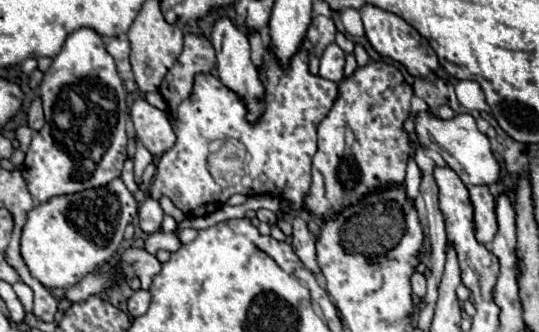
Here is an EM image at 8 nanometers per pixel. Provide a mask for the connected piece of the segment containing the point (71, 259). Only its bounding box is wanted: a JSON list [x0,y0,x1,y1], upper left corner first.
[20,179,136,289]

